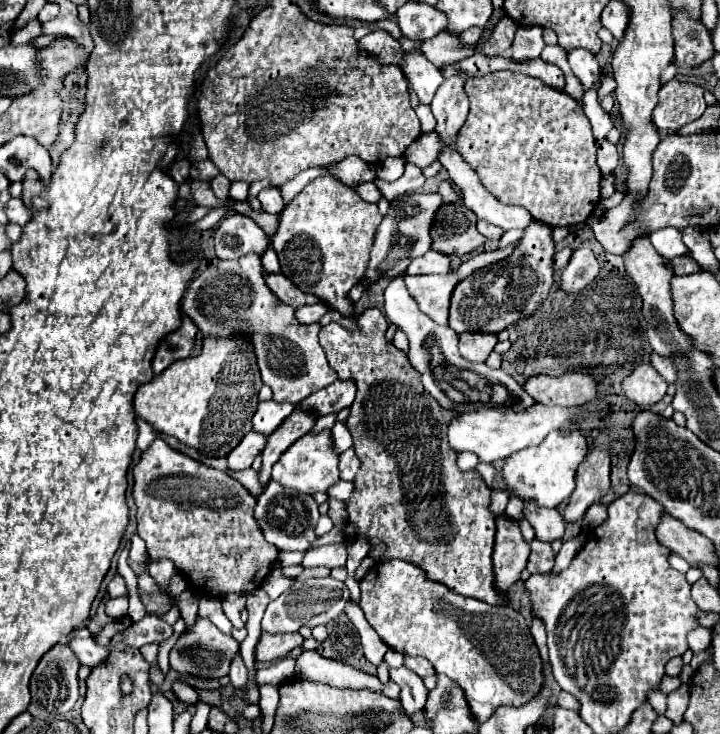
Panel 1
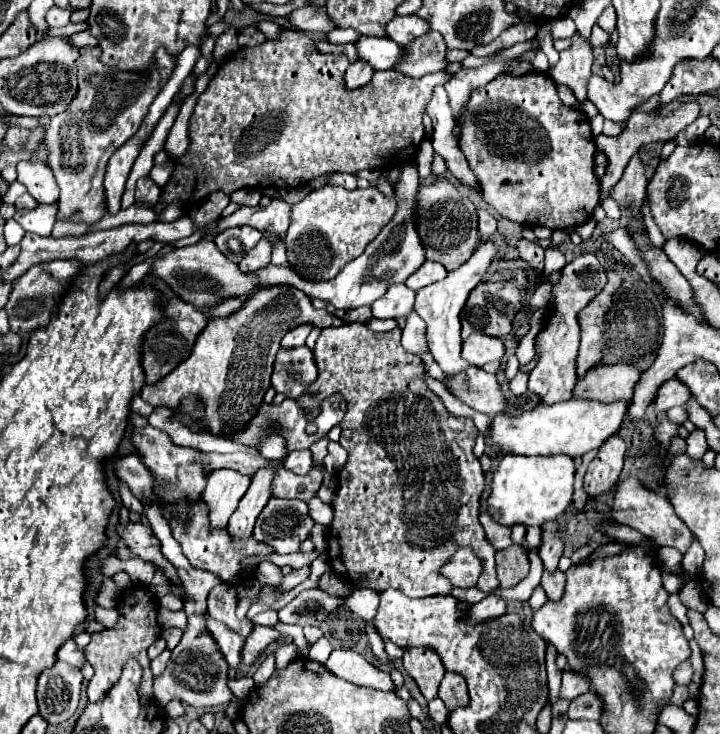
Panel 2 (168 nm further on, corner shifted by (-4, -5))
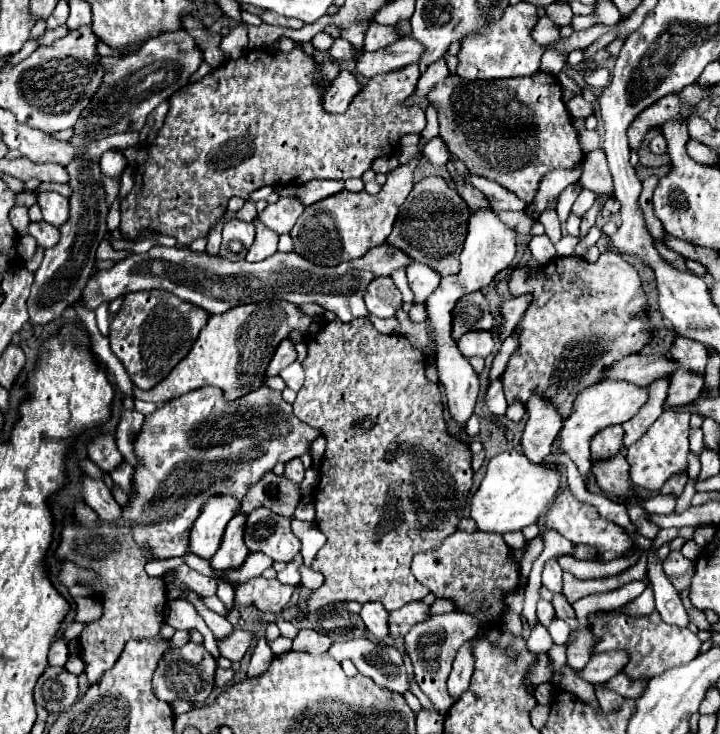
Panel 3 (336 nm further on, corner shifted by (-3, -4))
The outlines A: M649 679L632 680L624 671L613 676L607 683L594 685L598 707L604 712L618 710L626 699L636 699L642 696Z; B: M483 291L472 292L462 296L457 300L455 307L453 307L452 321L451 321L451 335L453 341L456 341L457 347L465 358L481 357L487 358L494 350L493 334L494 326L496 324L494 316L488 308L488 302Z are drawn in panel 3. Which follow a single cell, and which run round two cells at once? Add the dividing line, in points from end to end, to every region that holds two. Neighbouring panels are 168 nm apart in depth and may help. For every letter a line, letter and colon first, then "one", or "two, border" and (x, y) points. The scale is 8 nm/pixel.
A: two, border (605, 685), (616, 691), (626, 698)
B: two, border (491, 331), (489, 329), (471, 330), (463, 333), (455, 340)

